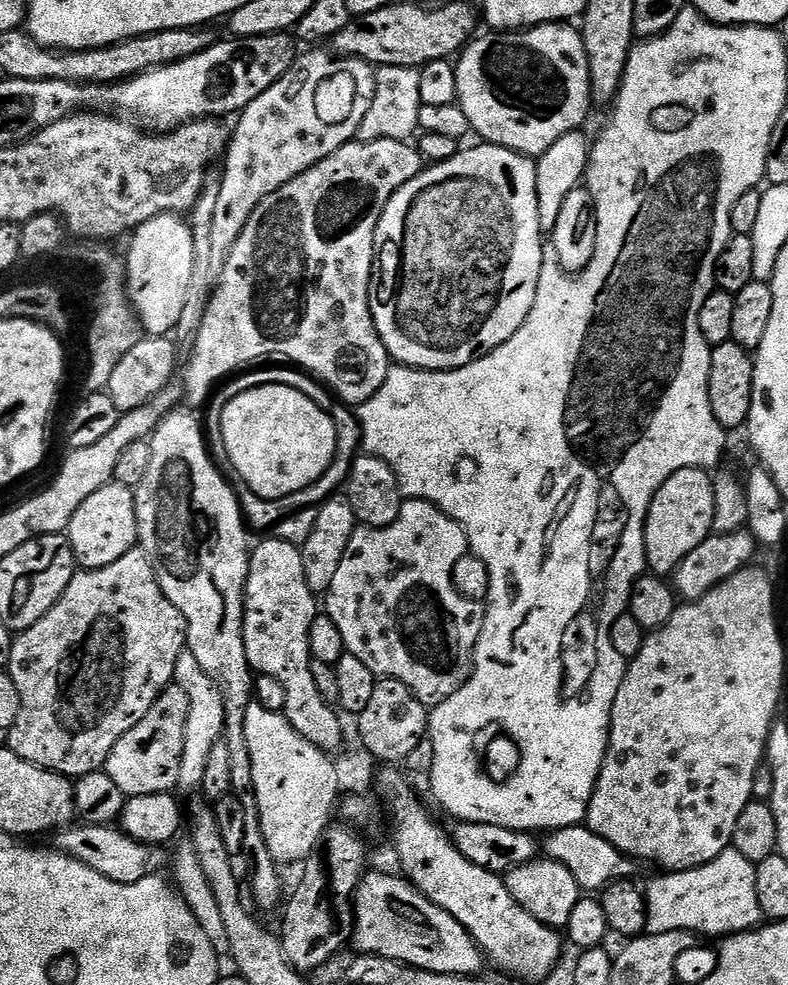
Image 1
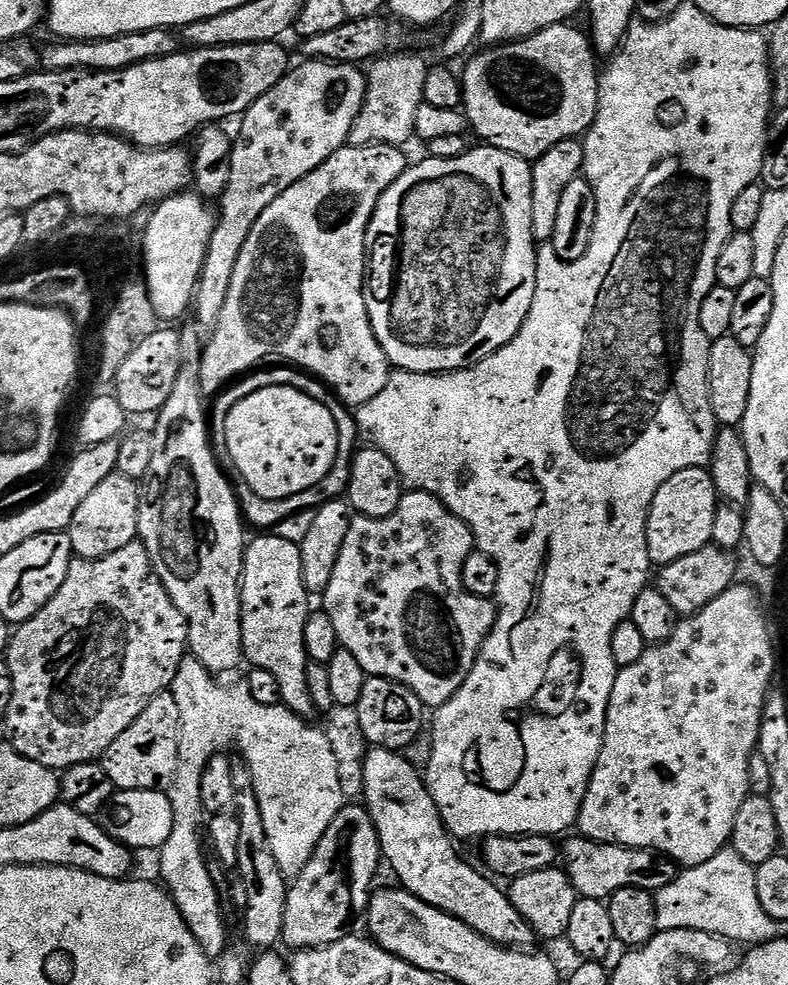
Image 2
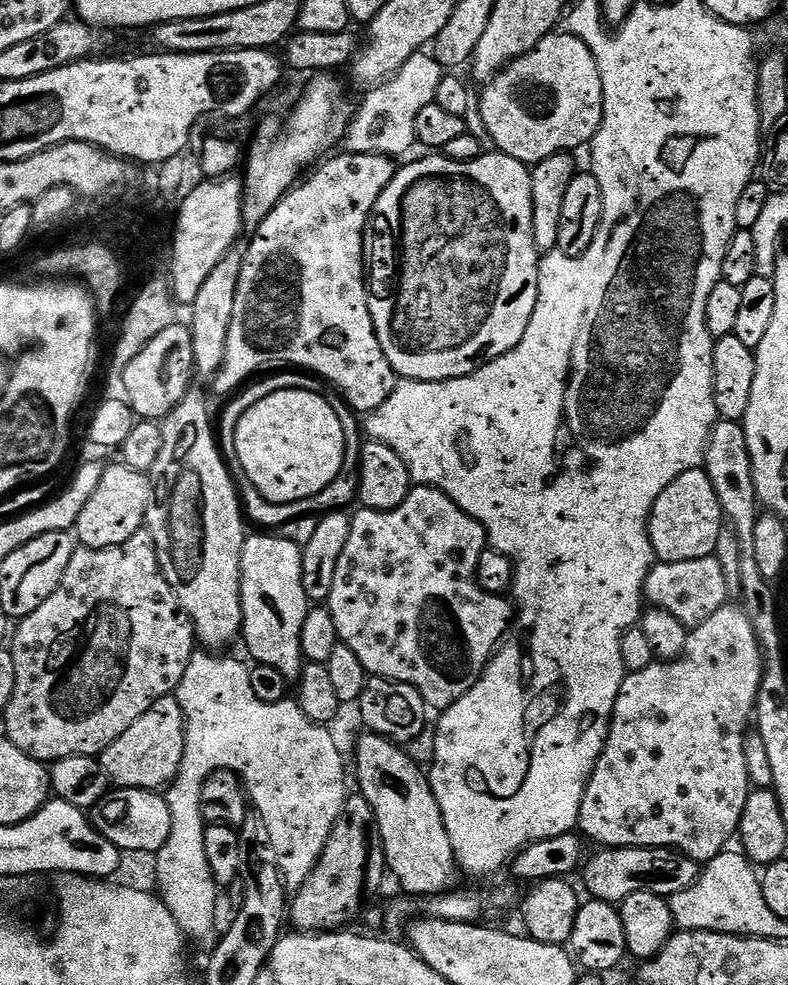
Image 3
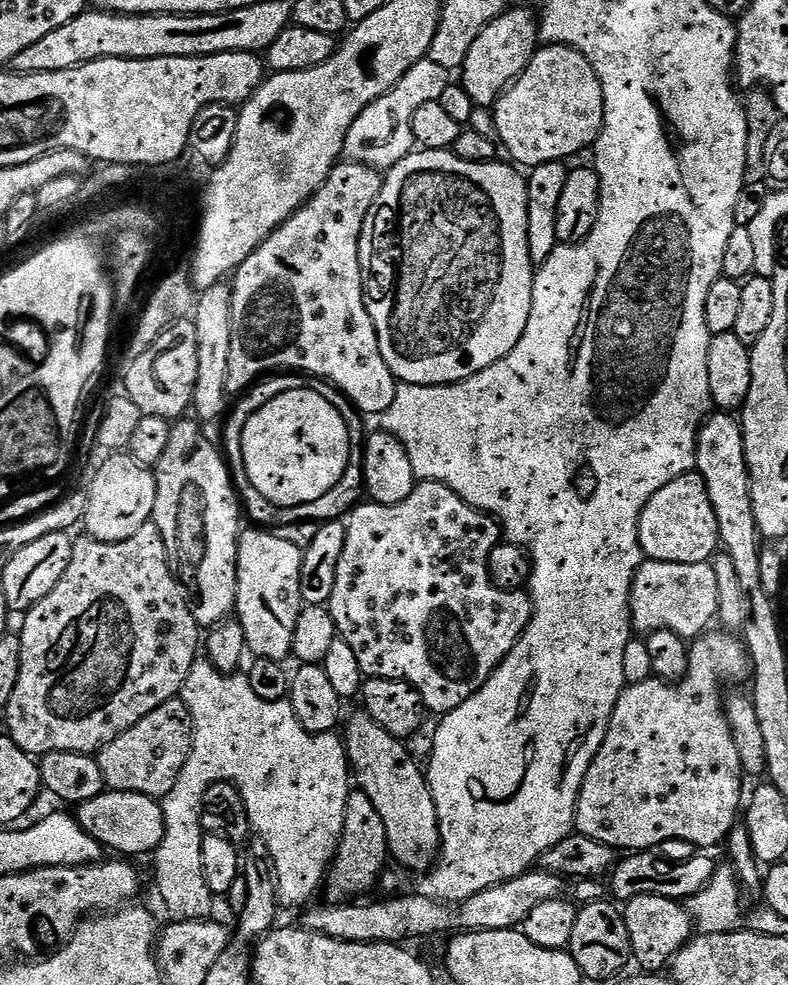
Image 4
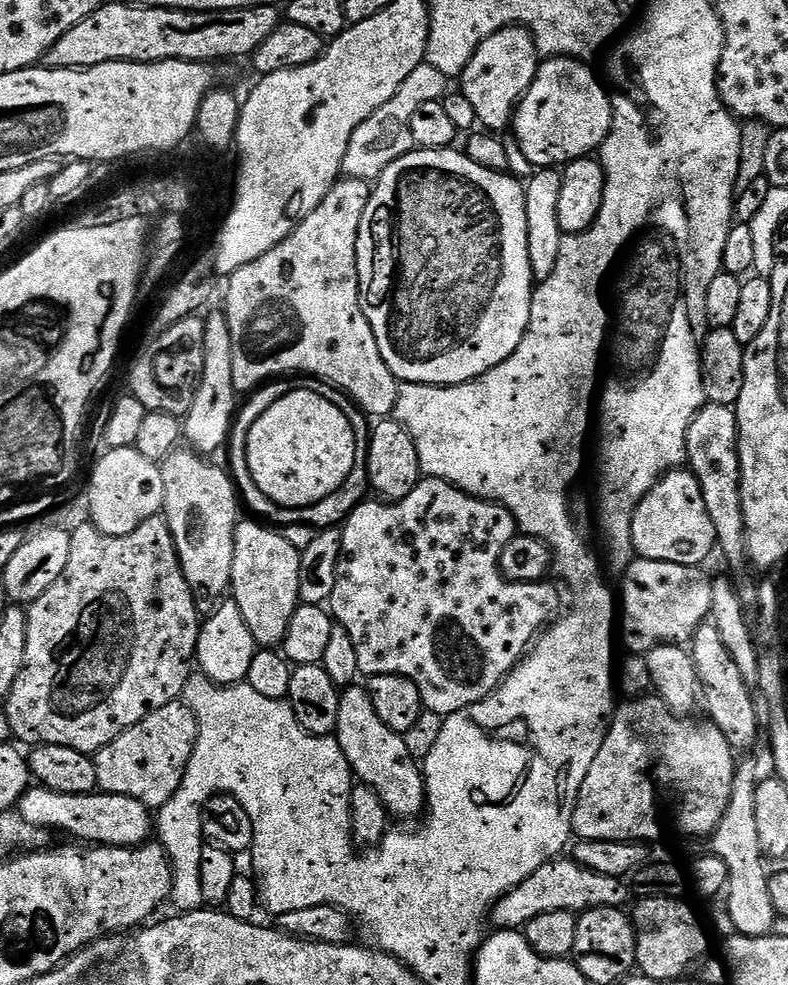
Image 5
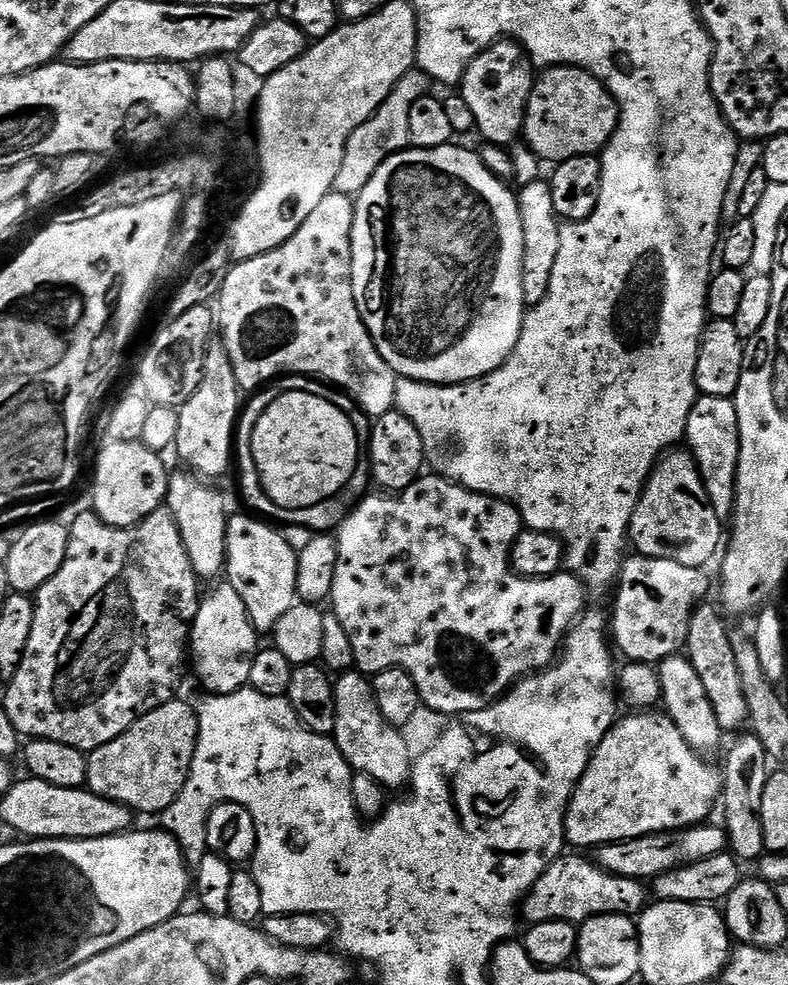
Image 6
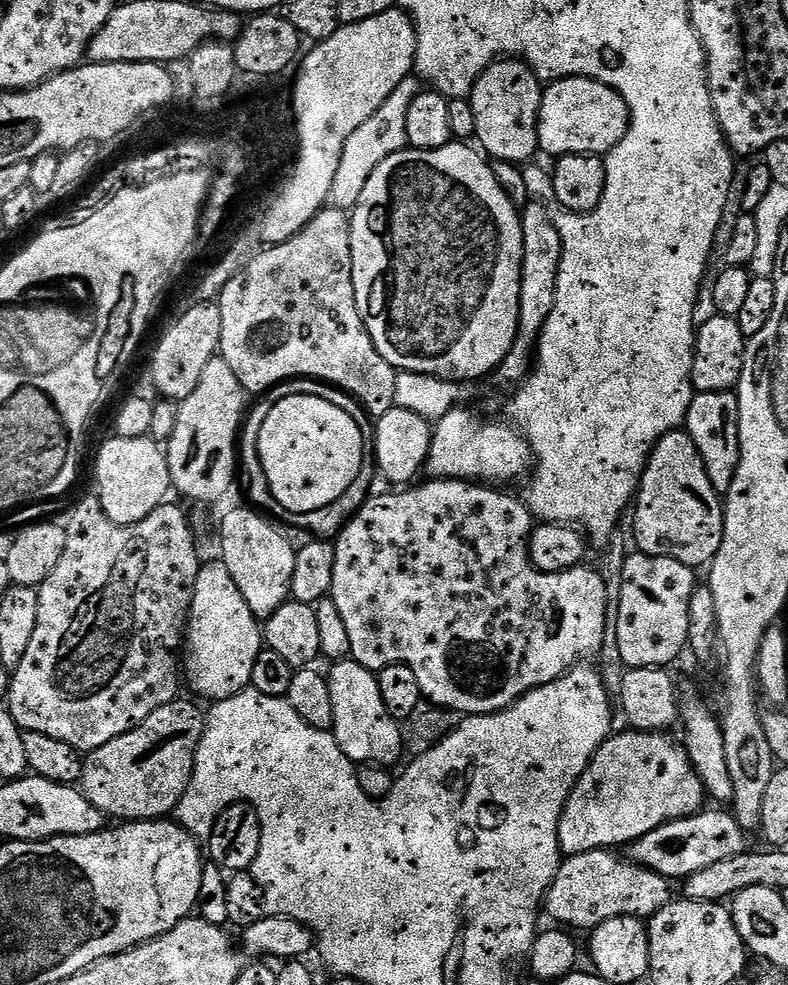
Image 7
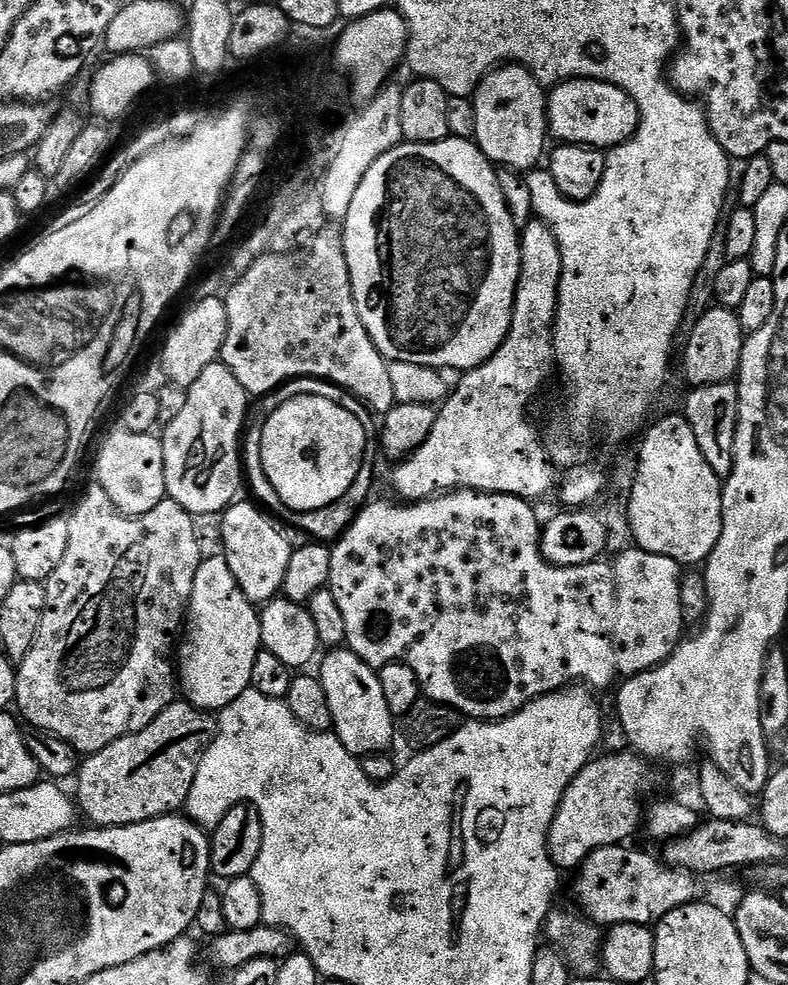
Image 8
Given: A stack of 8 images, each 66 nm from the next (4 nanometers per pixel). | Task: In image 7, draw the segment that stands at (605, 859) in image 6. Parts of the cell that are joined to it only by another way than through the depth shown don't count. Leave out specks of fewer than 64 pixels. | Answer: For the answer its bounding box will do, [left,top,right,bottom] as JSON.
[627,810,749,882]

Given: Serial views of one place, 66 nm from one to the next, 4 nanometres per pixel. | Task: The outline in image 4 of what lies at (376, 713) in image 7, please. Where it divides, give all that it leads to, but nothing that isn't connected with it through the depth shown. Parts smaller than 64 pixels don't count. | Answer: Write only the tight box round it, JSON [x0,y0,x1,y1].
[342,715,440,874]

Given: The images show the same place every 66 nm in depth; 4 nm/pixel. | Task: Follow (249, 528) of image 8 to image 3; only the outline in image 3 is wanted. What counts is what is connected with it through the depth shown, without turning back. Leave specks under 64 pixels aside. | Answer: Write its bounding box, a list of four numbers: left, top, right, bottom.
[240,534,310,682]

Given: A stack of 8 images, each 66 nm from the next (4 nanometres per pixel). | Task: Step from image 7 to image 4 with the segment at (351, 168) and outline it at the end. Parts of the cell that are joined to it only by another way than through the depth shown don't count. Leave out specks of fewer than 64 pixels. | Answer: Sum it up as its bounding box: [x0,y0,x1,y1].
[344,70,438,170]

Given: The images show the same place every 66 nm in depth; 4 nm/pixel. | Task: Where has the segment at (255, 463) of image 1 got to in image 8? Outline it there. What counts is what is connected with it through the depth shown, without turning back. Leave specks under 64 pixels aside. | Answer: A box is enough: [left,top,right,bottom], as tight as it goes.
[258,396,368,508]

